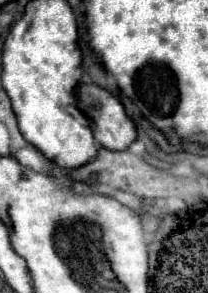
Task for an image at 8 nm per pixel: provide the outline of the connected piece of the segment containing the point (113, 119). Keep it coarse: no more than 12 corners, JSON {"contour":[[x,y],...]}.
{"contour":[[81,83],[79,107],[109,151],[125,151],[137,125],[109,91]]}

